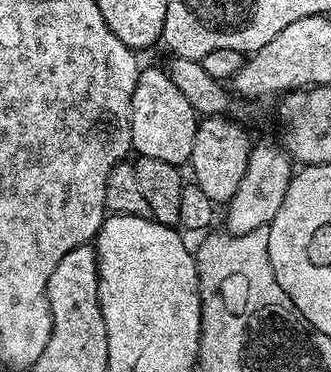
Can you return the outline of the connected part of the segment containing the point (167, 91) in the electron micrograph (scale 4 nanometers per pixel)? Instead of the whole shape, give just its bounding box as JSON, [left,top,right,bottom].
[132,66,197,164]

